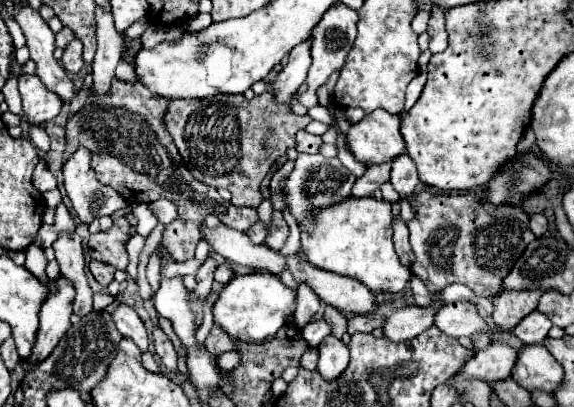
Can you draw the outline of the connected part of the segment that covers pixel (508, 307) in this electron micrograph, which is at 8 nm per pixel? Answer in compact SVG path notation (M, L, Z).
M506 289L506 291L498 293L492 299L494 321L504 331L510 331L518 321L522 321L528 313L532 313L536 309L540 295L542 295L540 289L522 289L522 291Z

